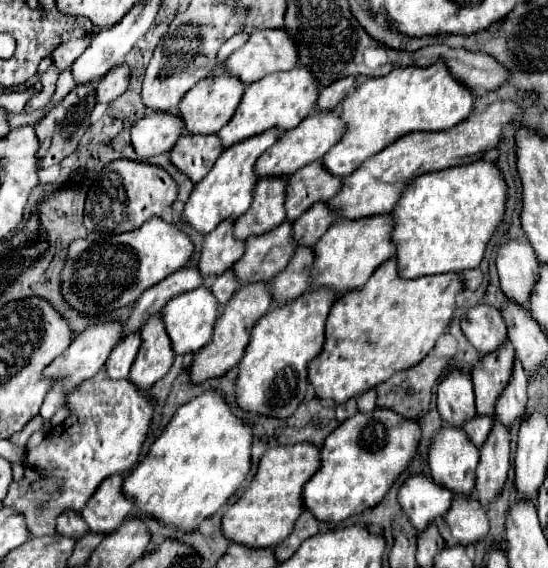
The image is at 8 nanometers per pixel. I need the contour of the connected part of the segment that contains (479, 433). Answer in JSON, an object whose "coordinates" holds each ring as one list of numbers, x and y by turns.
{"coordinates":[[475,415,471,421,467,421,463,425,463,431,469,435,469,439,473,441,475,447,481,447,485,443,485,437,489,435,489,429,491,427,493,427,493,419,491,417]]}

